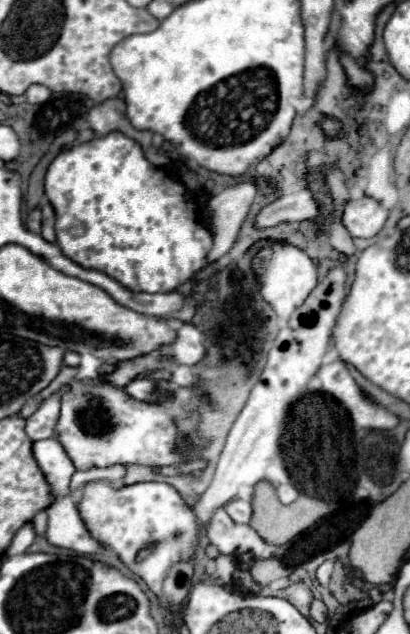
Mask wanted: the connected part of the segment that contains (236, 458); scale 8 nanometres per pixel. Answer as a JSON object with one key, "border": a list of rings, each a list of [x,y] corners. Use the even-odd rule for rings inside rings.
{"border":[[[339,263],[327,271],[327,275],[317,283],[313,293],[303,301],[303,305],[291,315],[287,325],[275,337],[259,383],[253,387],[249,401],[243,407],[237,421],[229,427],[225,445],[215,465],[213,483],[201,495],[199,503],[193,507],[199,525],[207,523],[209,517],[215,513],[215,509],[227,505],[243,489],[251,489],[259,481],[263,481],[267,467],[275,461],[279,453],[279,439],[283,433],[285,409],[291,403],[291,399],[299,393],[299,385],[307,385],[309,379],[317,373],[323,361],[323,355],[329,349],[331,335],[337,323],[337,317],[341,313],[345,295],[347,295],[347,271]]]}

